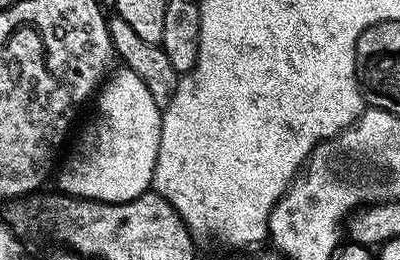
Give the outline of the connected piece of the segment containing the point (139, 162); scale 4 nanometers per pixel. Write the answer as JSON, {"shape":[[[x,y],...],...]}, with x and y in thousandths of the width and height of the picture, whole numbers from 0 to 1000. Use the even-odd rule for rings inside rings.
{"shape":[[[303,258],[288,281],[260,315],[238,373],[245,527],[233,558],[203,558],[183,588],[183,619],[203,635],[203,681],[213,696],[158,685],[155,746],[215,758],[223,773],[325,773],[375,738],[385,708],[383,662],[403,550],[405,408],[393,408],[370,319],[360,312],[365,300],[333,258]],[[240,650],[253,650],[263,696],[223,696]]]}

